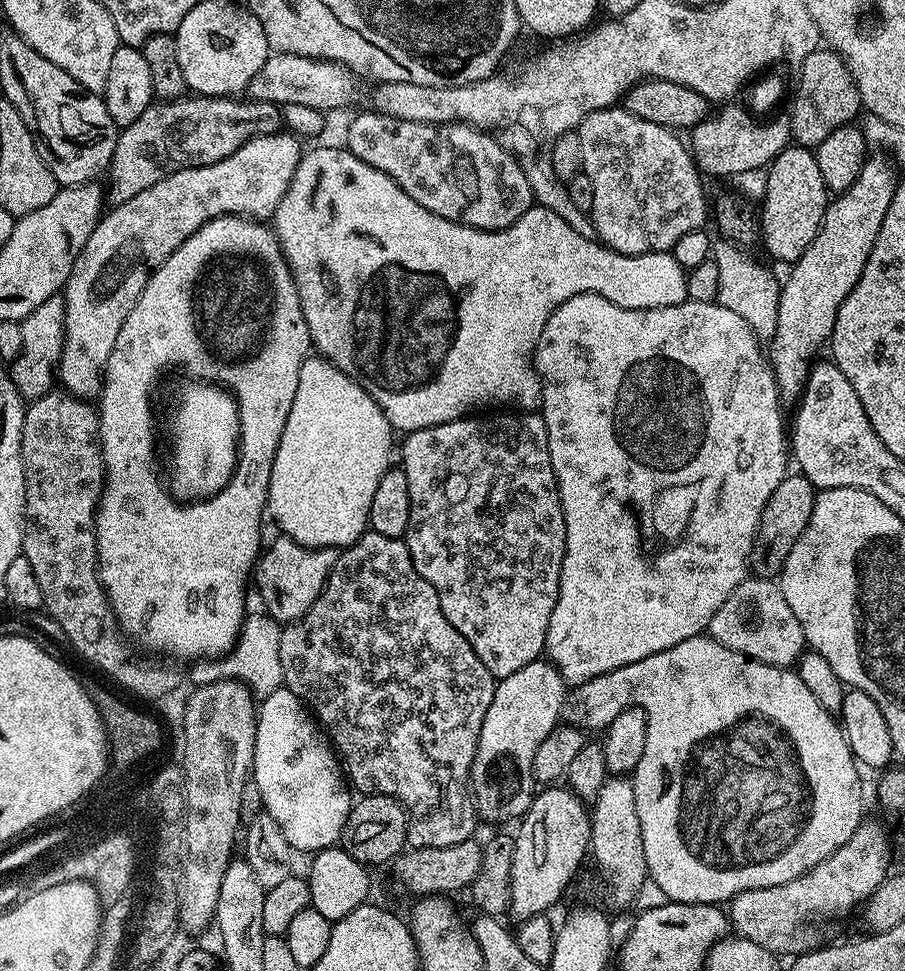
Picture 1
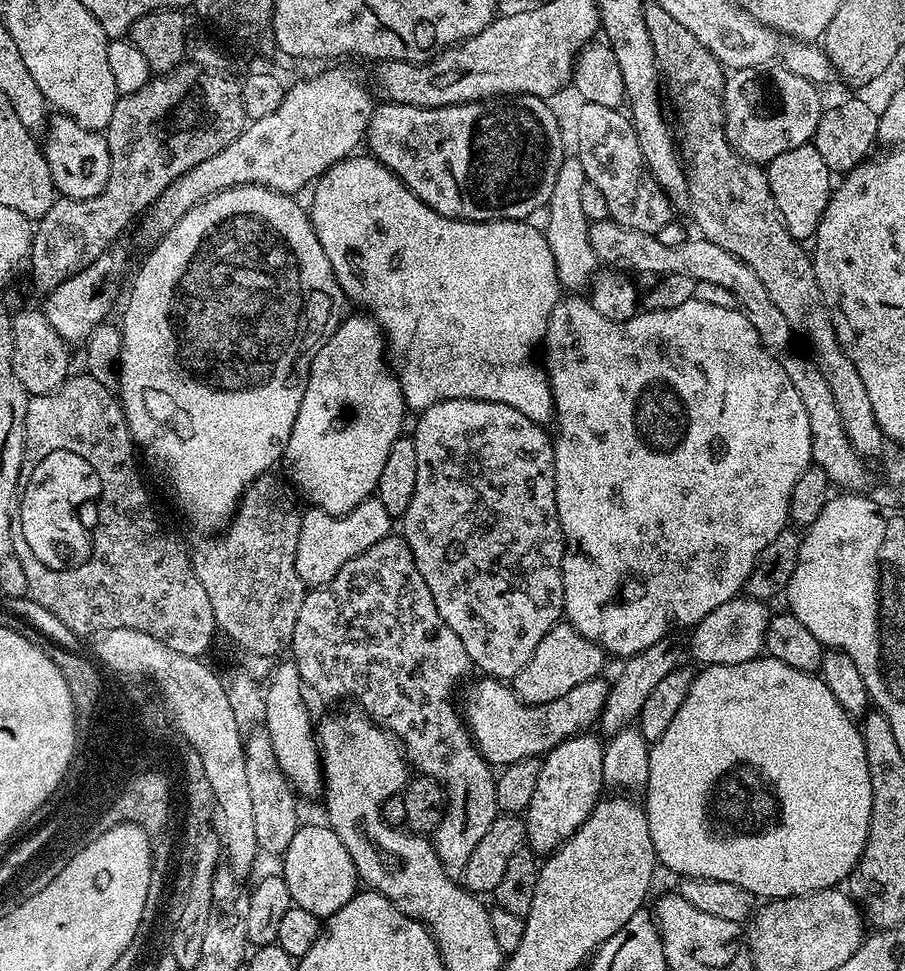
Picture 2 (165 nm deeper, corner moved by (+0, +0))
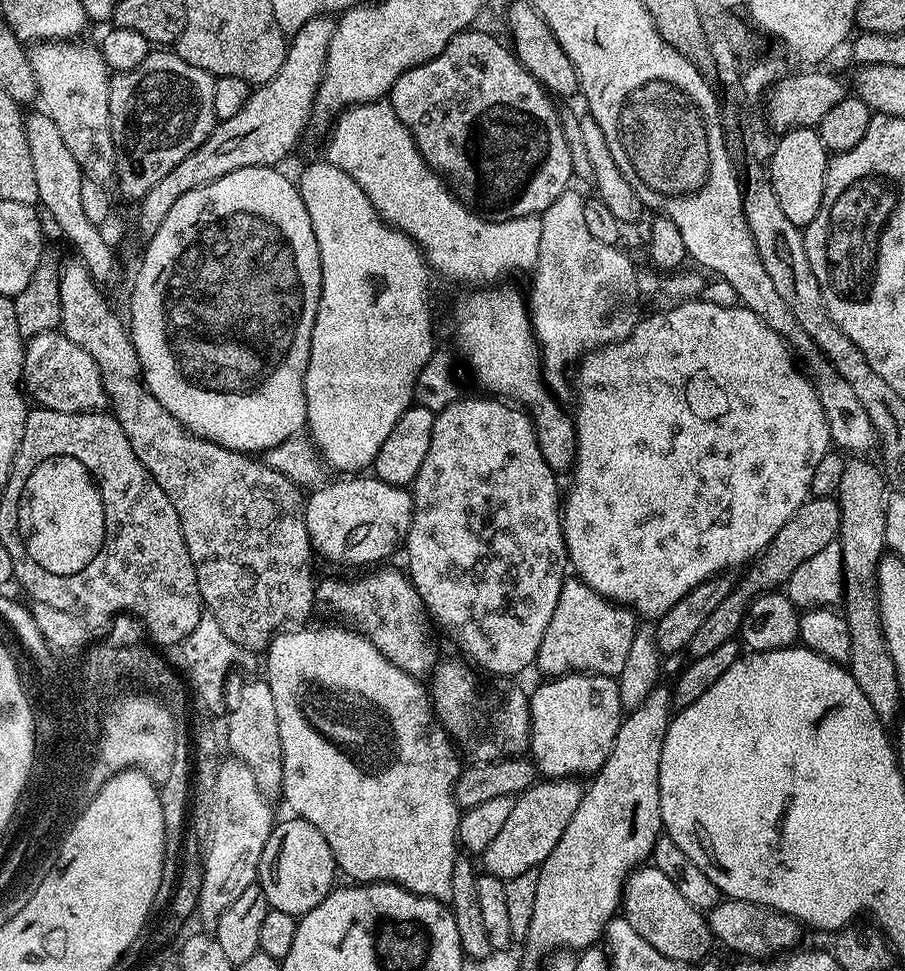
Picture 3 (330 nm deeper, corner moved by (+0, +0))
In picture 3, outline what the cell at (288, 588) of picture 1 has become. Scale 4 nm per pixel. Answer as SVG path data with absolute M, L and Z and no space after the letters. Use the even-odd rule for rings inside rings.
M352 474L317 487L304 502L312 547L340 564L376 566L408 539L412 521L412 493L378 479L375 474Z

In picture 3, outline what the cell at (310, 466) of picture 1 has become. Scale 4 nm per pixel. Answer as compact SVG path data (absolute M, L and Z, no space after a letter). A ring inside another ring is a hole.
M327 162L312 164L298 179L300 197L306 206L306 214L310 214L310 226L314 226L314 234L320 251L320 269L322 270L322 290L318 302L318 314L312 331L310 342L310 358L306 366L306 378L304 379L304 393L306 394L306 406L308 407L308 419L306 421L307 431L310 433L310 440L315 445L316 451L320 454L323 462L329 469L337 468L340 474L360 474L371 469L376 460L378 450L382 450L382 442L394 430L394 422L402 418L402 414L414 403L412 391L416 385L418 374L428 365L428 360L434 354L432 348L432 296L428 293L428 276L430 268L426 263L423 248L413 242L411 237L399 229L393 228L387 220L384 220L376 213L370 198L346 174L346 170L338 170L338 166Z

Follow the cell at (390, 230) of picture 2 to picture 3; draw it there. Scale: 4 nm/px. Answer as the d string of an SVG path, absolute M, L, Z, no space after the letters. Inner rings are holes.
M484 286L472 290L468 297L456 308L456 348L462 359L468 363L470 371L476 375L476 380L485 388L485 393L496 398L507 398L517 405L523 406L536 429L536 441L542 450L542 458L546 458L546 466L557 474L562 474L576 460L576 428L573 417L555 400L543 375L538 345L532 335L530 308L512 288L508 286Z

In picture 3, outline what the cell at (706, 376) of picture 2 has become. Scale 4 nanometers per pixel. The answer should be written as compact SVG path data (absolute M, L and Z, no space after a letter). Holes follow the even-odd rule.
M699 298L688 301L685 305L675 306L673 309L664 311L653 311L648 315L645 315L640 323L634 326L634 330L625 340L620 340L617 344L605 344L603 348L596 348L593 352L585 352L578 361L578 367L575 369L575 371L577 370L576 412L574 408L574 425L576 428L574 471L576 470L576 473L572 476L572 489L569 492L567 489L566 499L562 504L562 519L564 521L564 544L568 547L568 558L571 567L573 569L576 567L575 575L579 579L585 580L595 592L602 594L607 600L625 605L641 617L659 618L670 610L670 606L674 606L674 602L678 602L686 594L690 594L690 590L694 590L694 586L706 582L712 576L721 575L725 570L732 570L728 568L734 568L738 564L745 563L744 565L747 565L767 548L768 543L774 538L774 534L778 534L778 530L782 530L782 526L786 526L786 518L790 518L790 514L794 514L794 510L798 510L798 506L802 506L802 502L809 499L812 490L810 478L814 474L814 466L818 466L818 462L822 462L822 458L829 452L830 437L828 435L826 414L822 410L822 402L818 402L815 386L798 367L793 350L789 347L787 341L779 336L774 329L766 326L766 323L757 313L752 313L750 309L743 306L735 308L714 306L714 302Z

